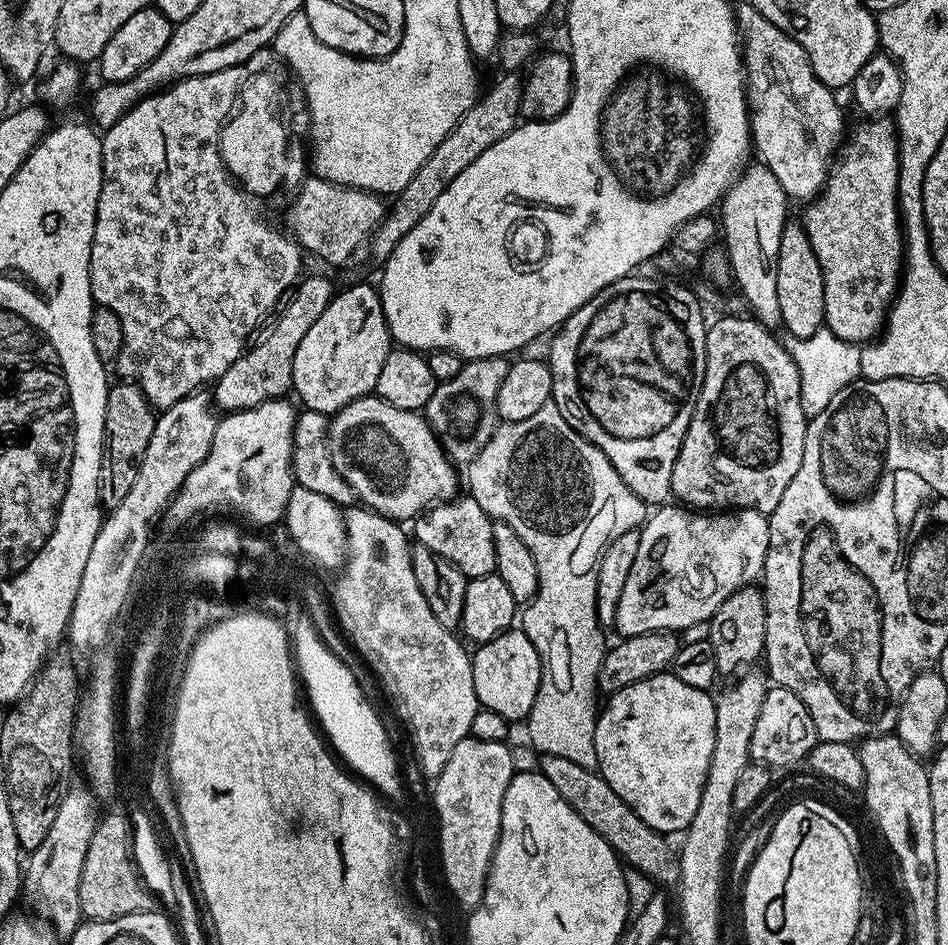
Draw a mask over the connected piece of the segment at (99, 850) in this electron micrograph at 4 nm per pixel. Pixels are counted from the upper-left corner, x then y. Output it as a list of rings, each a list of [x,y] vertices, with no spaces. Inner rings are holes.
[[[123,811],[108,812],[99,817],[94,830],[94,838],[90,838],[90,846],[86,849],[86,858],[82,862],[82,876],[78,882],[78,902],[80,915],[85,921],[113,920],[126,914],[142,914],[151,912],[157,907],[156,896],[149,891],[133,859],[133,824]]]

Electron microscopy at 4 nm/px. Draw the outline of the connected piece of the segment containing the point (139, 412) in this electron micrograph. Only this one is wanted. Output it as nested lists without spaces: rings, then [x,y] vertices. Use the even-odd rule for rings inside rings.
[[[134,382],[113,383],[108,389],[106,398],[106,414],[104,415],[104,446],[106,455],[100,467],[100,503],[111,510],[126,498],[130,485],[138,475],[138,466],[142,462],[142,454],[146,454],[146,446],[150,446],[150,434],[154,434],[157,413],[146,394]]]

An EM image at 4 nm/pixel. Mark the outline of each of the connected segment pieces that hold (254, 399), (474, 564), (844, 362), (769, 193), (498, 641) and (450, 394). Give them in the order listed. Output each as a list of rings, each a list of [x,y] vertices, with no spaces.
[[[306,276],[291,293],[292,301],[279,309],[280,317],[273,322],[272,329],[257,344],[255,341],[245,350],[234,362],[234,366],[226,370],[226,374],[222,374],[214,381],[214,389],[216,388],[214,404],[221,413],[241,412],[267,400],[278,400],[289,395],[298,342],[302,342],[306,330],[310,330],[310,326],[314,326],[314,322],[322,318],[322,310],[326,310],[334,295],[334,287],[332,288],[331,282],[326,277]]]
[[[464,494],[451,502],[437,502],[415,517],[415,539],[422,546],[434,550],[434,554],[442,554],[442,558],[458,566],[464,576],[482,578],[493,575],[496,570],[493,523],[486,510],[482,510],[482,506],[478,506],[472,496]]]
[[[826,326],[816,331],[810,338],[798,339],[785,335],[784,348],[794,358],[799,372],[799,401],[806,418],[817,416],[830,404],[831,398],[838,394],[853,380],[859,379],[861,368],[860,348],[857,345],[838,338]]]
[[[752,162],[729,186],[718,205],[722,244],[728,253],[735,287],[740,287],[752,311],[749,313],[769,330],[782,325],[782,310],[778,310],[778,245],[782,242],[782,230],[790,220],[788,204],[790,198],[782,190],[778,178],[774,178],[764,164]]]
[[[509,630],[499,632],[475,650],[471,653],[474,694],[478,694],[480,707],[494,710],[494,714],[502,714],[510,722],[527,721],[540,685],[540,655],[534,642],[523,630]]]
[[[491,356],[485,360],[469,360],[454,378],[437,383],[426,409],[428,425],[439,436],[445,452],[457,465],[467,466],[490,442],[498,423],[496,403],[498,386],[506,378],[509,361],[502,356]]]

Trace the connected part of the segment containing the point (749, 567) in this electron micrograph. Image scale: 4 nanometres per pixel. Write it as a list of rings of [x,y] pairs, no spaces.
[[[684,506],[668,507],[657,507],[639,529],[638,554],[634,554],[634,566],[630,566],[626,586],[622,586],[622,598],[618,598],[614,628],[620,631],[621,637],[703,625],[711,621],[718,606],[722,606],[730,594],[751,585],[755,581],[752,579],[755,576],[757,579],[764,571],[764,559],[768,553],[768,516],[765,513],[742,508],[705,514]]]

